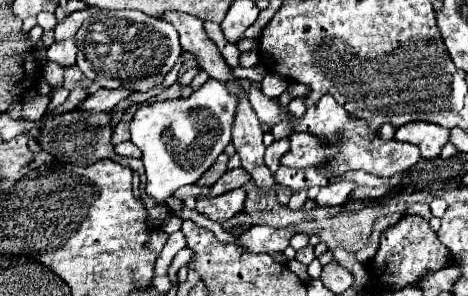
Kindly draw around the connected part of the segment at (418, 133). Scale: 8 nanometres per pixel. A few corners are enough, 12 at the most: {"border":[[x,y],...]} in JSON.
{"border":[[424,121],[408,123],[396,141],[418,145],[424,159],[438,157],[450,129]]}

